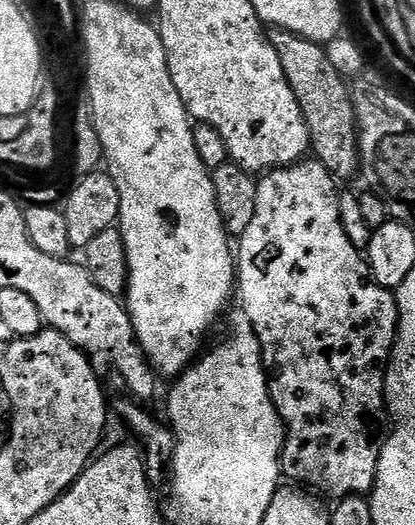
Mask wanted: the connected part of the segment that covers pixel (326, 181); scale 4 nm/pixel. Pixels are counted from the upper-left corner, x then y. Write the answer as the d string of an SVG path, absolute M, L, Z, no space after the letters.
M302 160L296 162L294 166L281 166L277 170L271 170L260 175L257 184L257 195L255 196L255 220L251 220L251 225L247 227L247 232L243 232L239 236L241 242L241 250L236 251L235 261L237 264L237 281L239 283L239 302L241 298L240 309L247 316L247 320L251 320L255 336L261 342L261 354L265 357L265 364L267 373L269 375L269 395L275 404L275 408L281 417L281 423L285 425L285 433L287 435L285 440L285 449L283 451L284 457L288 459L284 463L283 470L286 475L289 474L294 483L300 484L302 487L308 488L310 491L316 492L318 490L321 494L326 494L332 500L340 500L342 498L352 498L354 496L365 496L372 491L374 484L377 482L377 469L379 468L379 460L381 459L381 447L383 445L383 435L387 430L387 403L385 400L385 375L389 373L389 363L393 356L393 345L397 343L397 300L394 291L384 290L379 283L373 280L372 274L369 272L369 263L366 255L362 251L355 248L355 244L351 244L351 240L347 236L347 232L343 228L343 220L341 219L341 194L339 189L338 179L328 168L316 160Z

